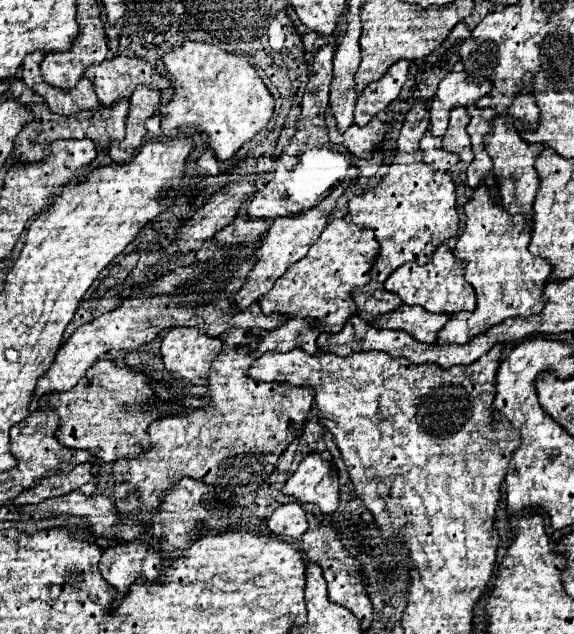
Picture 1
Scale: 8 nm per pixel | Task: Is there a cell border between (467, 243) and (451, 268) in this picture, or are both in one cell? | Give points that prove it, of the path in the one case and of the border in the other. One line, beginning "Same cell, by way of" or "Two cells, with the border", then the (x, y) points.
Two cells, with the border (451, 315), (462, 313), (463, 311), (474, 311), (477, 306), (475, 290), (463, 275), (464, 261), (454, 256), (452, 244)

